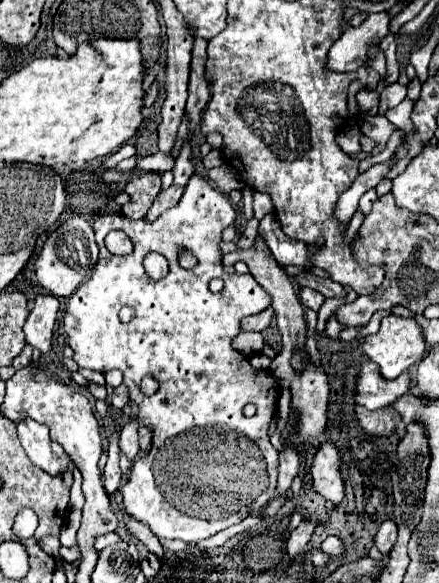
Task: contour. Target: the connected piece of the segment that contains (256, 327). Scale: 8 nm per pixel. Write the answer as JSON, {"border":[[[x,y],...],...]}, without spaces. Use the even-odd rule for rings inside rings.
{"border":[[[269,307],[269,309],[265,309],[265,311],[257,313],[257,315],[243,317],[243,321],[241,321],[241,329],[243,329],[243,331],[263,331],[265,327],[269,327],[273,315],[275,315],[275,313],[273,313],[273,309]]]}

